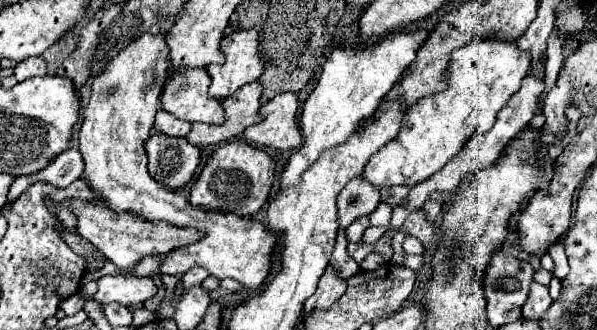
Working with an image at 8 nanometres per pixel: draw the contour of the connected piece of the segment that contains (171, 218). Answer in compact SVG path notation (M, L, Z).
M145 31L111 57L105 69L93 79L93 95L83 111L83 125L79 131L79 149L85 161L83 179L115 213L133 213L155 225L167 223L175 227L191 227L203 233L197 243L161 255L161 273L183 275L193 267L205 267L209 275L217 279L231 277L243 287L255 289L269 275L271 251L275 247L275 237L267 227L255 219L237 217L235 213L193 207L183 195L167 189L147 171L143 143L153 131L153 115L159 111L159 95L167 79L165 73L171 67L165 35L167 31L157 35Z

